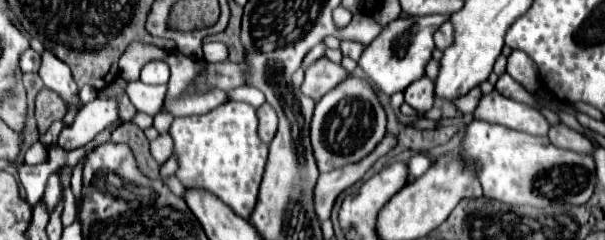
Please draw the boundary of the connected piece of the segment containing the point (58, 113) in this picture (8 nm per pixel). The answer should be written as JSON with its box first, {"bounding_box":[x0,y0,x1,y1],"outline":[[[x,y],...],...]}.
{"bounding_box":[35,91,67,135],"outline":[[[45,91],[47,95],[41,97],[37,95],[37,101],[35,101],[35,119],[37,119],[37,127],[39,127],[39,135],[45,135],[49,131],[49,127],[63,119],[67,107],[65,107],[65,101],[57,95],[57,93],[49,93]]]}

